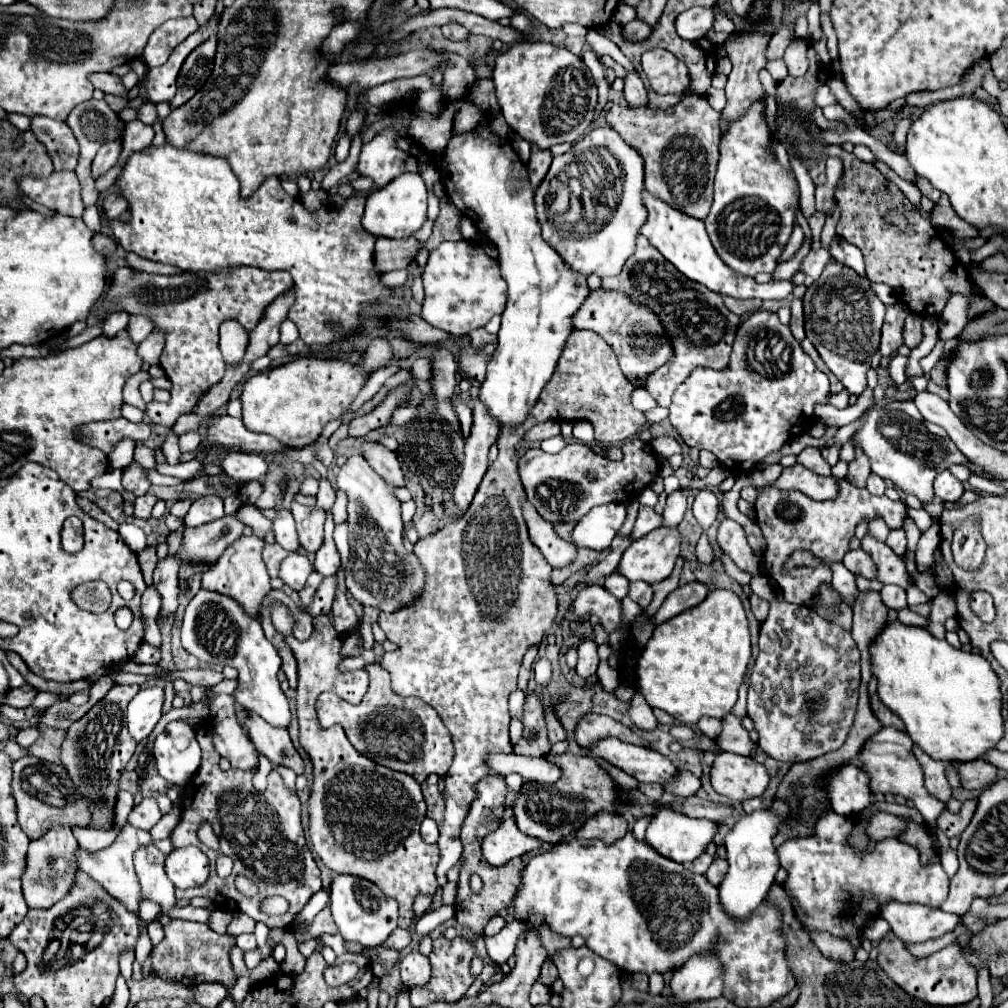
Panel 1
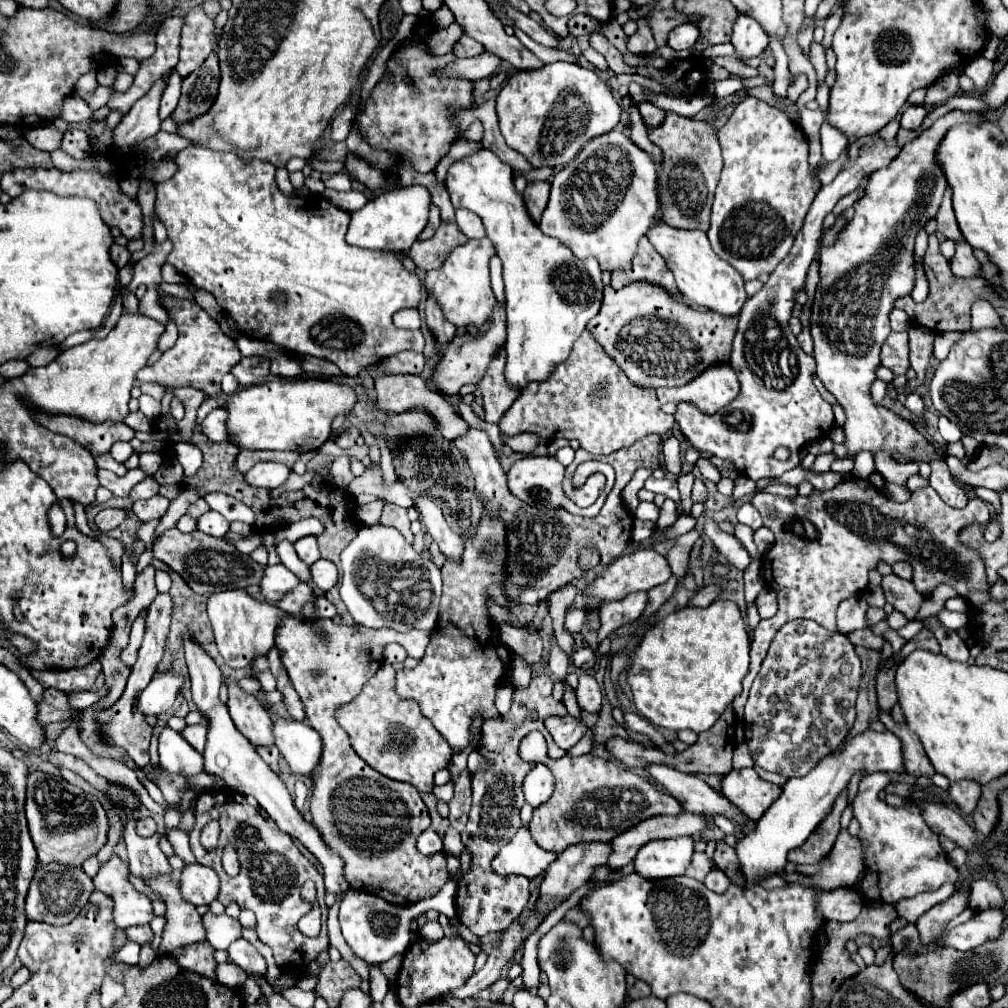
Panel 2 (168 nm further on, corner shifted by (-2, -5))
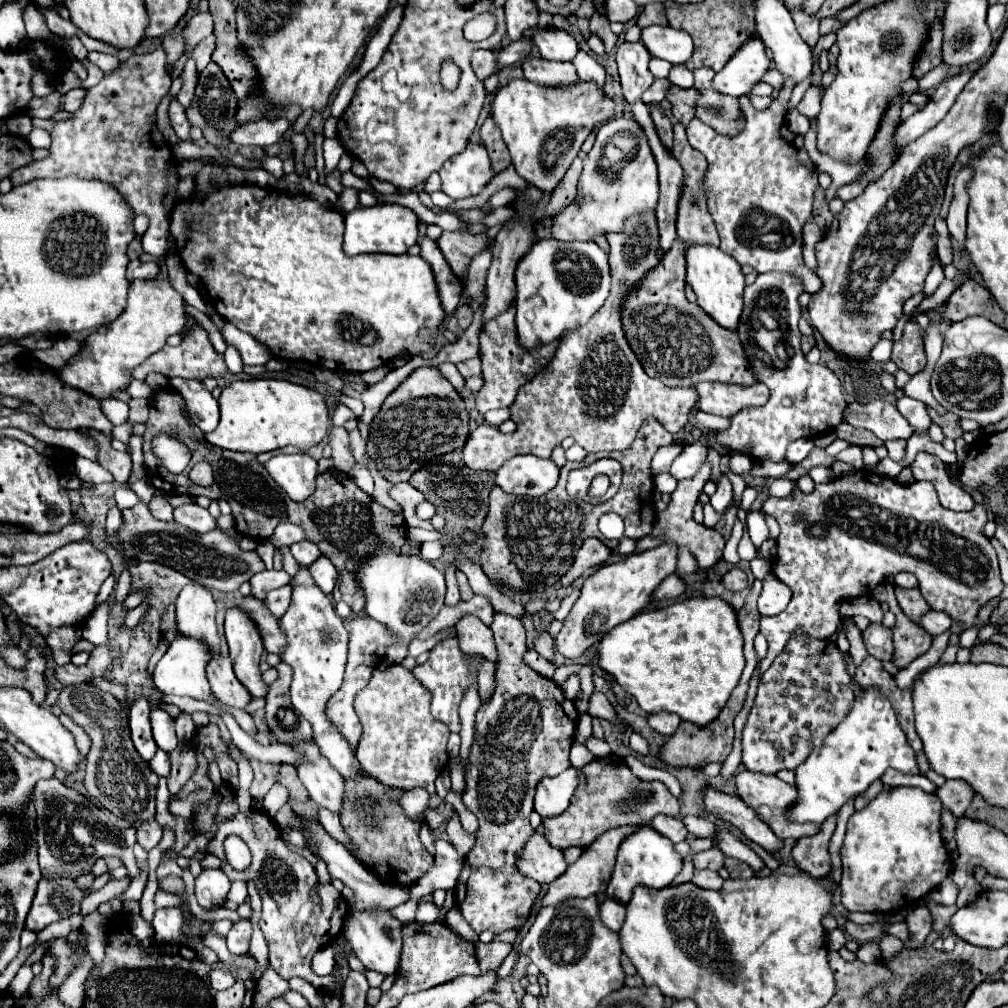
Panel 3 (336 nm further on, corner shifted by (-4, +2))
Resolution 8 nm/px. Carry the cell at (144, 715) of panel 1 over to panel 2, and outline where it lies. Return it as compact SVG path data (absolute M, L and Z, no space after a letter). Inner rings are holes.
M165 671L153 677L147 689L139 695L139 707L143 715L149 715L149 713L161 715L167 709L171 709L183 687L183 681L185 681L185 675L175 671Z

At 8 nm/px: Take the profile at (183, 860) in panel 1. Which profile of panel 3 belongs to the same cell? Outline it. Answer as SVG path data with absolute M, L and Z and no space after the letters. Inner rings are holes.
M205 868L195 878L195 898L203 908L221 906L231 888L229 878L221 868Z

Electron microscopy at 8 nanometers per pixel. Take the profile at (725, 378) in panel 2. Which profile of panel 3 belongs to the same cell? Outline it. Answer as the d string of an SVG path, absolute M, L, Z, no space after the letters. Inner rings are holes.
M701 382L693 386L699 394L699 408L717 416L733 416L739 408L761 406L769 398L769 388L765 384L741 386L741 384L721 384L721 382Z

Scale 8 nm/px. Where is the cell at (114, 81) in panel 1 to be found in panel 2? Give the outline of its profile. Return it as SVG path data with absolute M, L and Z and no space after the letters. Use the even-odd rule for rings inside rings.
M89 71L89 73L85 73L83 77L79 77L79 81L77 81L77 85L75 85L75 93L79 93L79 95L83 97L83 95L91 93L95 87L97 87L95 73L93 73L93 71Z

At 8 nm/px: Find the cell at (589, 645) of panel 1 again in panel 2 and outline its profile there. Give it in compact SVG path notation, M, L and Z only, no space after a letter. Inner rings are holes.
M581 673L579 675L579 687L577 687L579 707L587 713L599 715L601 713L601 701L603 701L603 693L601 693L595 677L589 673Z

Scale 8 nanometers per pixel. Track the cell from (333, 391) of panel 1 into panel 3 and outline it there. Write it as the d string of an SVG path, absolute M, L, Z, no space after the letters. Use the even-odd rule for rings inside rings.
M235 380L223 388L219 406L219 426L211 434L205 434L205 438L219 448L235 452L261 454L283 446L295 446L307 452L311 446L323 442L331 428L329 408L323 396L313 388L287 380Z

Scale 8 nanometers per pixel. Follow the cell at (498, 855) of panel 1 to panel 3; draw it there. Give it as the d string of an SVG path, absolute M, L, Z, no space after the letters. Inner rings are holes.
M533 832L523 844L521 852L517 852L517 868L521 874L537 880L539 884L549 884L561 876L561 872L565 872L567 864L561 850L553 848L543 834Z

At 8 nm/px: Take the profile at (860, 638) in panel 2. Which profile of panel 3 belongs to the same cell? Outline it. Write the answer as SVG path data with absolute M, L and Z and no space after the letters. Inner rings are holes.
M869 624L863 630L863 642L871 656L879 660L891 660L893 654L893 642L891 642L891 630L883 624Z

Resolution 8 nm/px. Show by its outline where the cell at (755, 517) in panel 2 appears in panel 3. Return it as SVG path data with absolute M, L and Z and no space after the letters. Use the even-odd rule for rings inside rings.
M751 510L747 514L747 530L756 547L760 547L769 537L769 530L765 521L765 514L761 510Z

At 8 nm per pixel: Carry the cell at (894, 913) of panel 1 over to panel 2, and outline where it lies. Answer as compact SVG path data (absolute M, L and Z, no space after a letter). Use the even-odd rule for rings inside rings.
M985 909L977 911L973 919L957 925L949 931L945 945L955 947L957 951L971 951L991 939L997 939L1003 933L1003 923L1007 915L1003 909Z

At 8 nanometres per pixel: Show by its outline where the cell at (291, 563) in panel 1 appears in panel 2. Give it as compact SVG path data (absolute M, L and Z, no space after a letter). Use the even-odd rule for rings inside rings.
M281 563L275 567L265 567L263 579L259 583L261 587L261 595L267 601L277 601L281 599L289 589L293 589L295 585L299 585L299 579L287 571L287 567L283 567Z

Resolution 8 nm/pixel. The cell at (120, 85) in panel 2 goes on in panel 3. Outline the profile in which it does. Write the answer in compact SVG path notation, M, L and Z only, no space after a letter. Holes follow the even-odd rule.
M89 52L89 60L93 64L97 64L103 72L115 72L119 68L119 60L115 56L109 54L101 54L101 52Z

